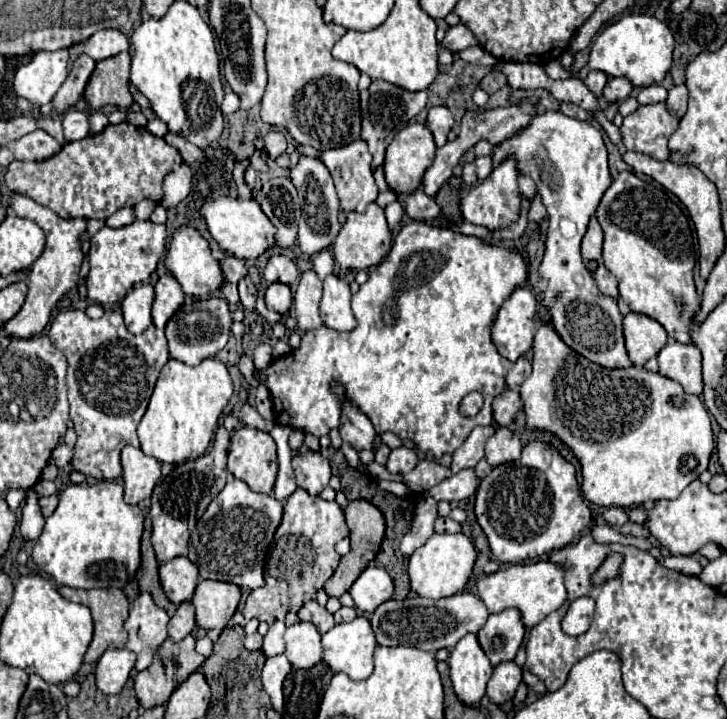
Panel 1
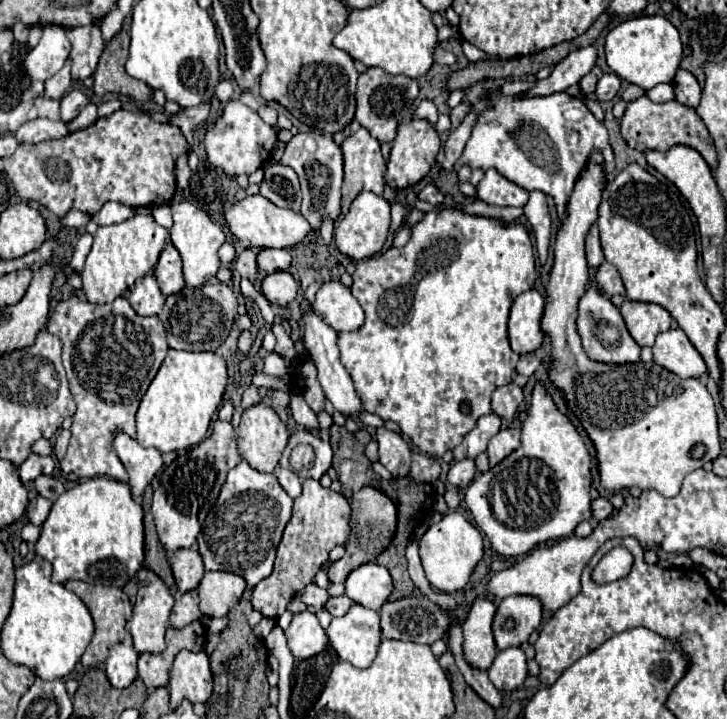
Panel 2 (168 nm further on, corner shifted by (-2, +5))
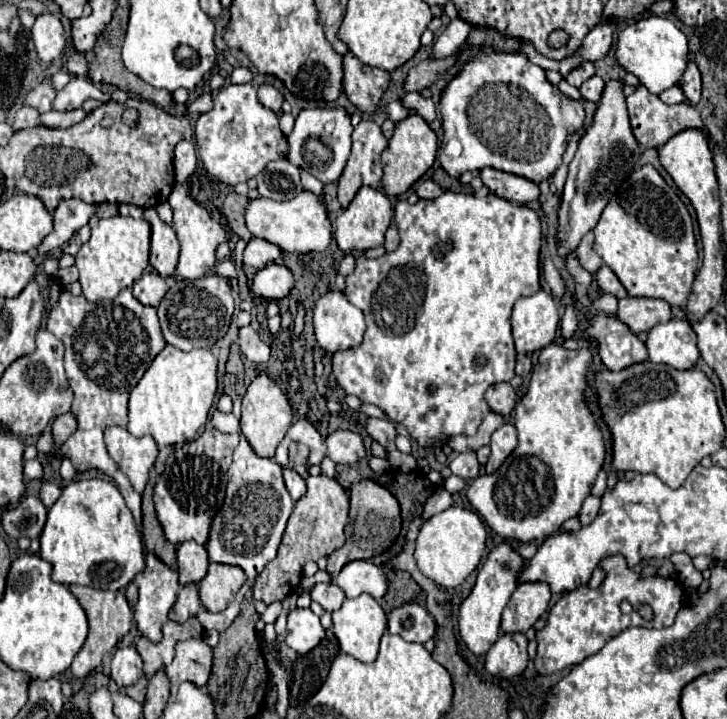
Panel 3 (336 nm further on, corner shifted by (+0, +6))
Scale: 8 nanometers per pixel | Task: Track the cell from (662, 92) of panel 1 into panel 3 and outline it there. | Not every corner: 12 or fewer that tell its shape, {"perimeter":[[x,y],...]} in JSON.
{"perimeter":[[679,85],[663,91],[663,103],[683,103]]}

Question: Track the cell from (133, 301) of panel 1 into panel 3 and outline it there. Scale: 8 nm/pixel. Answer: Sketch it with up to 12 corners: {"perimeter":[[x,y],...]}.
{"perimeter":[[145,271],[133,283],[143,305],[159,305],[169,285],[159,273]]}

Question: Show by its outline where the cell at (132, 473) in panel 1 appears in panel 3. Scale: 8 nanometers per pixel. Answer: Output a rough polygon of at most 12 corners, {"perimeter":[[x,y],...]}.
{"perimeter":[[105,429],[115,465],[143,493],[157,459],[153,437],[133,437],[127,429]]}

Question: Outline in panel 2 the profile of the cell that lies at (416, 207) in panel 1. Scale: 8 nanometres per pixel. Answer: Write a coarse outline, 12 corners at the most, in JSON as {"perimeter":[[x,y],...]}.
{"perimeter":[[427,184],[419,192],[419,200],[441,204],[443,194],[435,184]]}

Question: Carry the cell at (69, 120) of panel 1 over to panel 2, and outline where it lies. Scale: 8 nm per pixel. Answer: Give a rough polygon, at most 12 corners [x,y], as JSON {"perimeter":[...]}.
{"perimeter":[[71,90],[61,100],[61,120],[71,122],[89,98]]}

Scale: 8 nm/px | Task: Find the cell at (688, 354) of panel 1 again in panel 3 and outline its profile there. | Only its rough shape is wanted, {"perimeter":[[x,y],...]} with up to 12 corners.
{"perimeter":[[671,319],[649,331],[651,361],[691,369],[699,359],[687,319]]}

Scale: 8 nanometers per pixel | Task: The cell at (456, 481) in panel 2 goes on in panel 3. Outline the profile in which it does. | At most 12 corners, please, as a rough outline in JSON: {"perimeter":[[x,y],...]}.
{"perimeter":[[475,451],[453,457],[449,469],[465,481],[479,475]]}

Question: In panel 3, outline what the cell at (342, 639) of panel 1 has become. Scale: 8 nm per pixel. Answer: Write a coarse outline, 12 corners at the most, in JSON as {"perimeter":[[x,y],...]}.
{"perimeter":[[369,593],[345,599],[333,613],[341,651],[375,661],[387,629]]}

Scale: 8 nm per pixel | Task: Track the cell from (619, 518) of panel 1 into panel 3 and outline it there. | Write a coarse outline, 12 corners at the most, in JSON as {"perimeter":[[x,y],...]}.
{"perimeter":[[595,495],[583,501],[579,517],[581,525],[597,517],[601,499]]}

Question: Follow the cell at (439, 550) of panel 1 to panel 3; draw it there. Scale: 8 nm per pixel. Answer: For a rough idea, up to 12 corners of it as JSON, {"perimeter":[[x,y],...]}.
{"perimeter":[[449,507],[423,523],[415,561],[453,589],[475,571],[487,529]]}

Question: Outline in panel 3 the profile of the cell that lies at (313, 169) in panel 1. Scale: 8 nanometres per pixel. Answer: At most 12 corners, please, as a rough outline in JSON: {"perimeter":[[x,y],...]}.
{"perimeter":[[343,107],[303,109],[289,161],[337,181],[351,149]]}

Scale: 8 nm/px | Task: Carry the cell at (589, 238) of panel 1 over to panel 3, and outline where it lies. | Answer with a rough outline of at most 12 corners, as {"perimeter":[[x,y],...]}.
{"perimeter":[[589,231],[579,247],[577,259],[589,273],[603,265],[593,251],[593,233]]}

